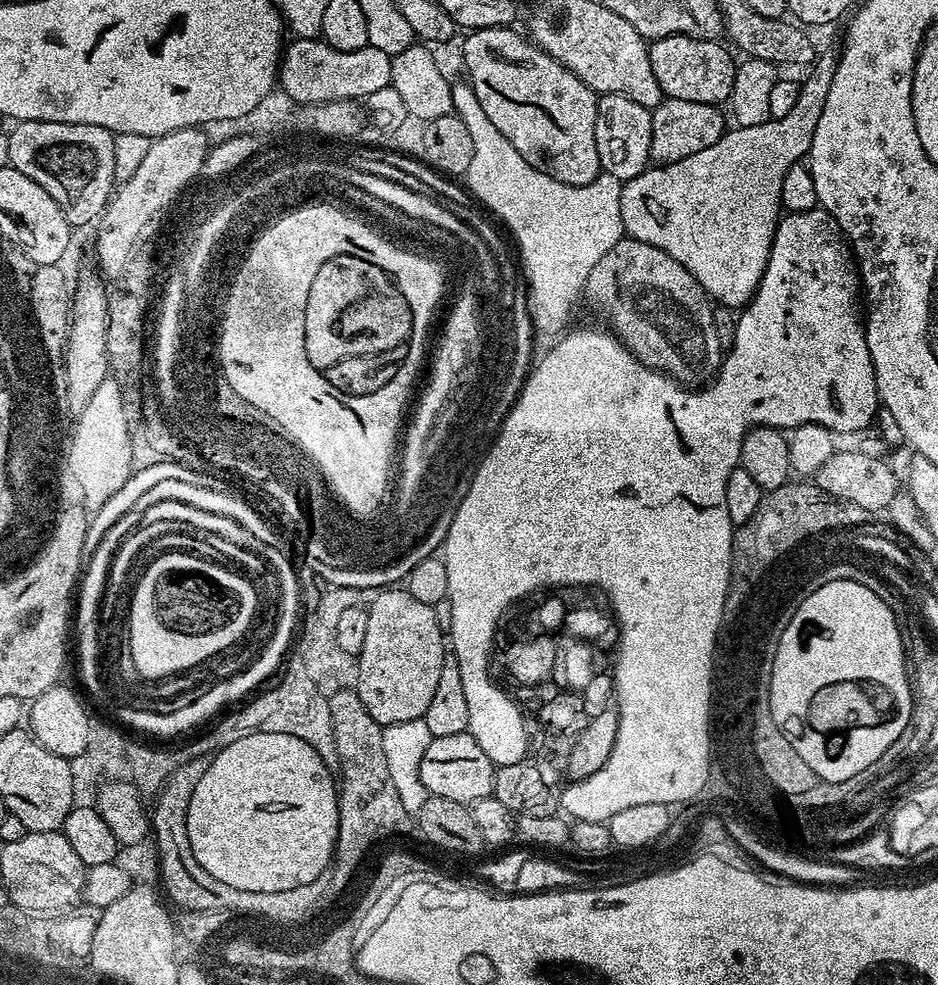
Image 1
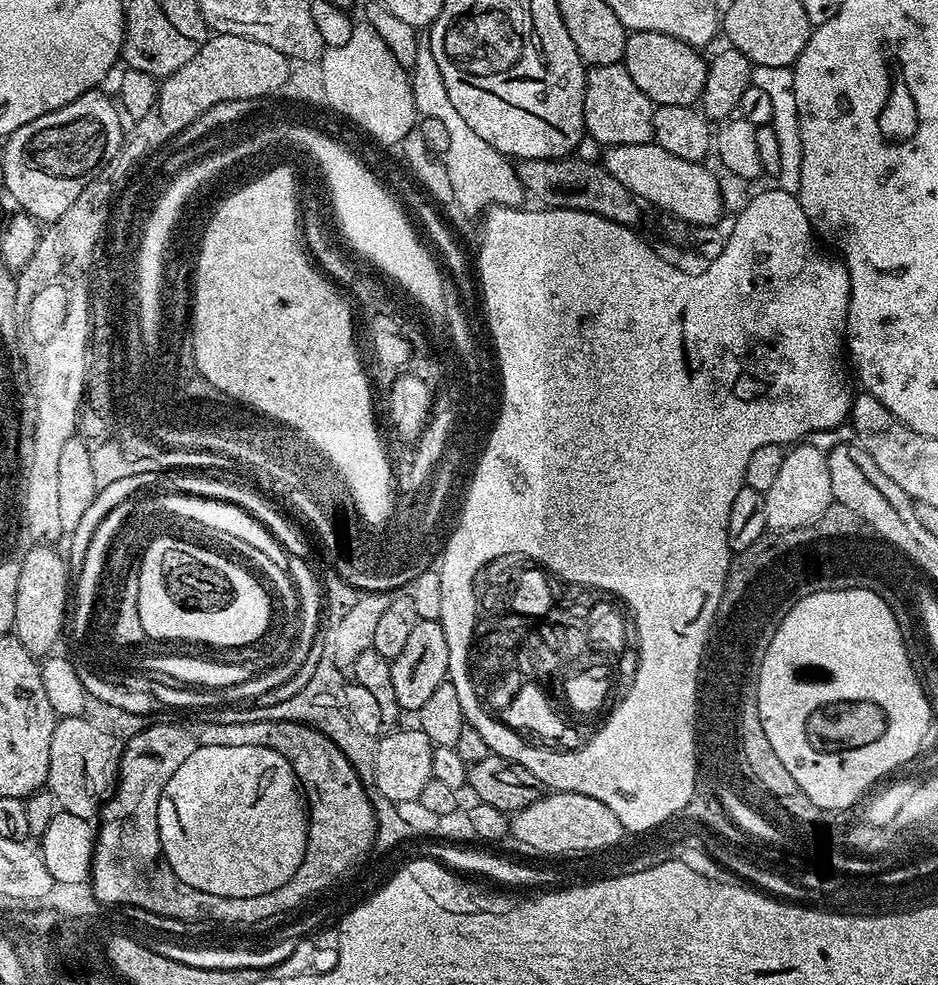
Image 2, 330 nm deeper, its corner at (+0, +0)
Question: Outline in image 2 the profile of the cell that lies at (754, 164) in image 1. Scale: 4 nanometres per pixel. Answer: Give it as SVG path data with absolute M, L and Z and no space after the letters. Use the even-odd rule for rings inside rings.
M654 142L638 146L605 147L602 165L626 188L637 201L649 200L656 208L669 212L672 218L688 226L716 224L724 200L720 197L720 184L710 169L695 160L674 158L670 150L662 150Z

